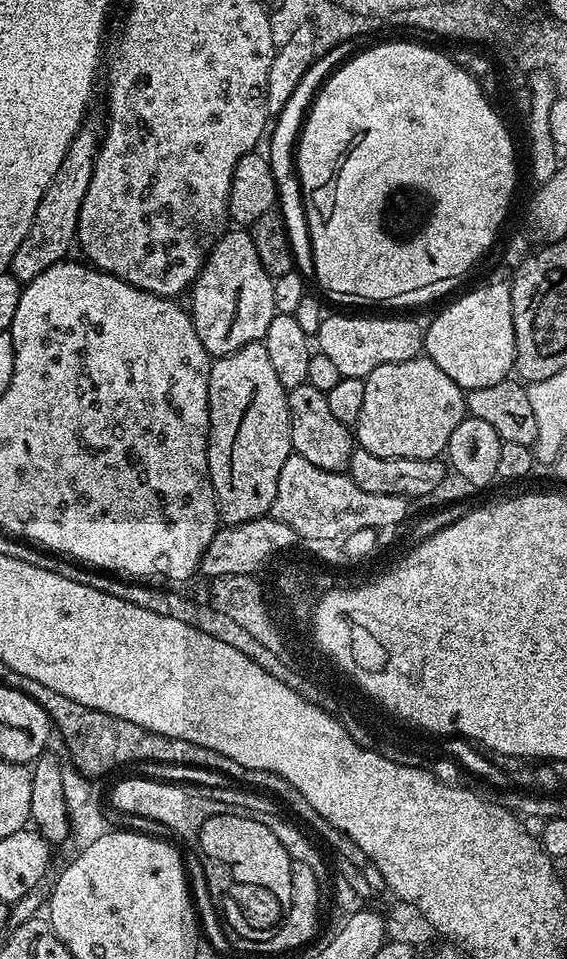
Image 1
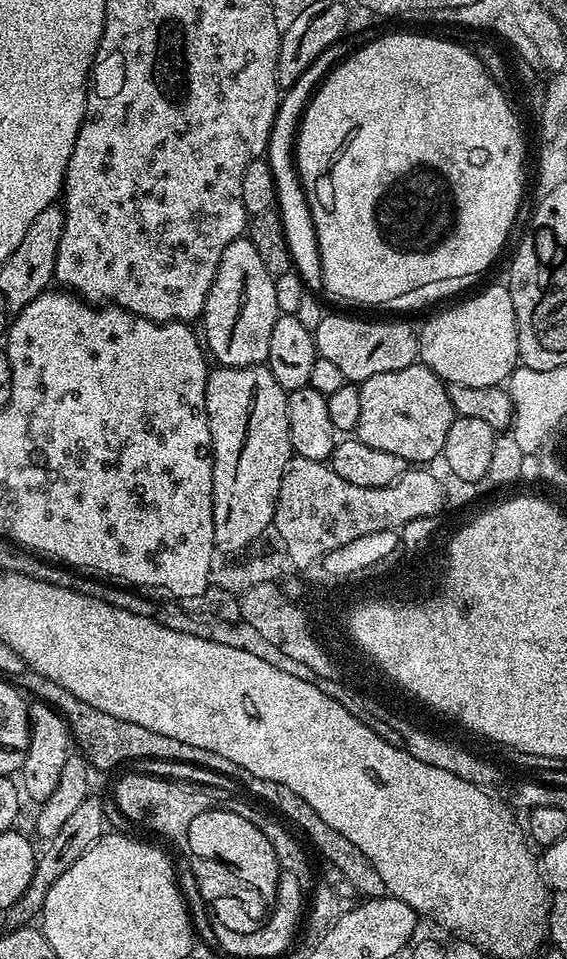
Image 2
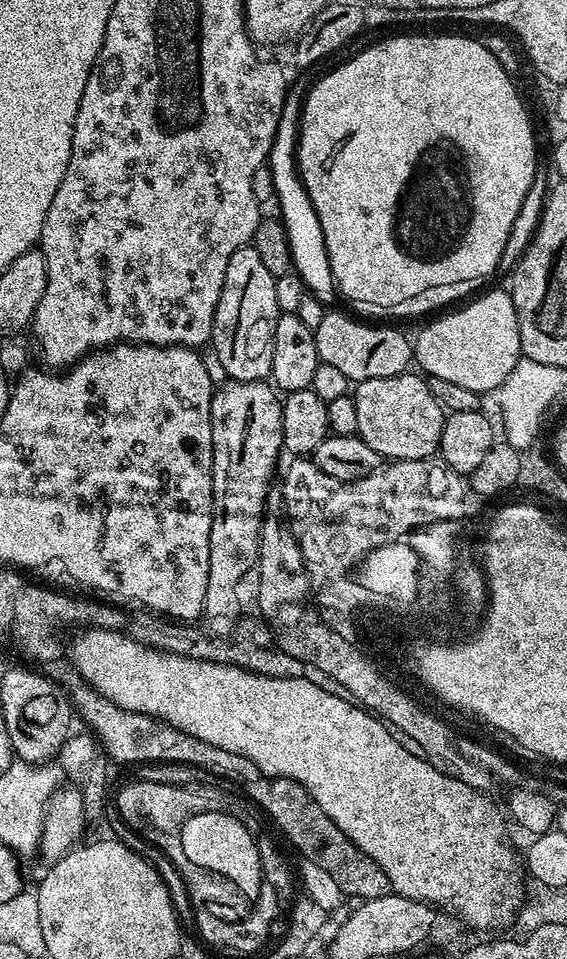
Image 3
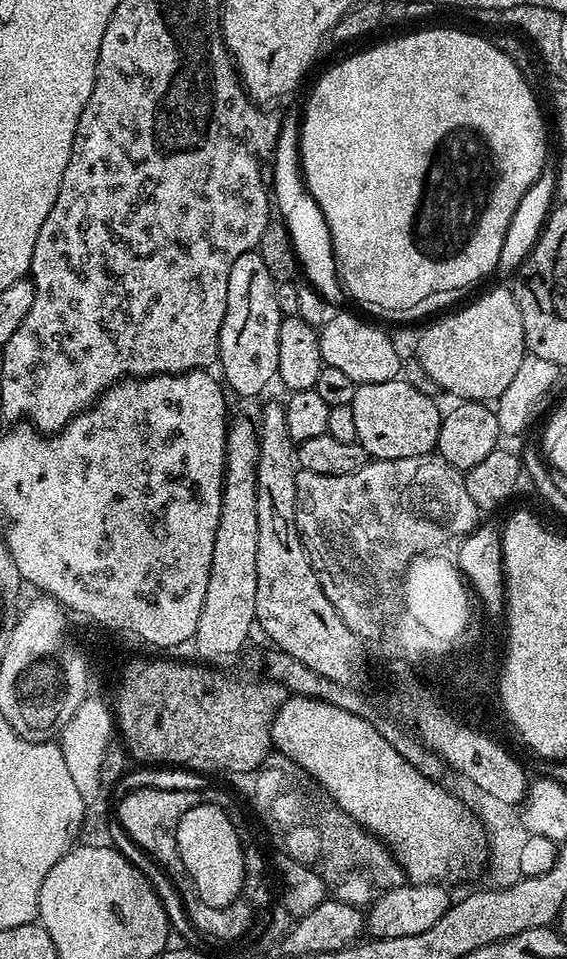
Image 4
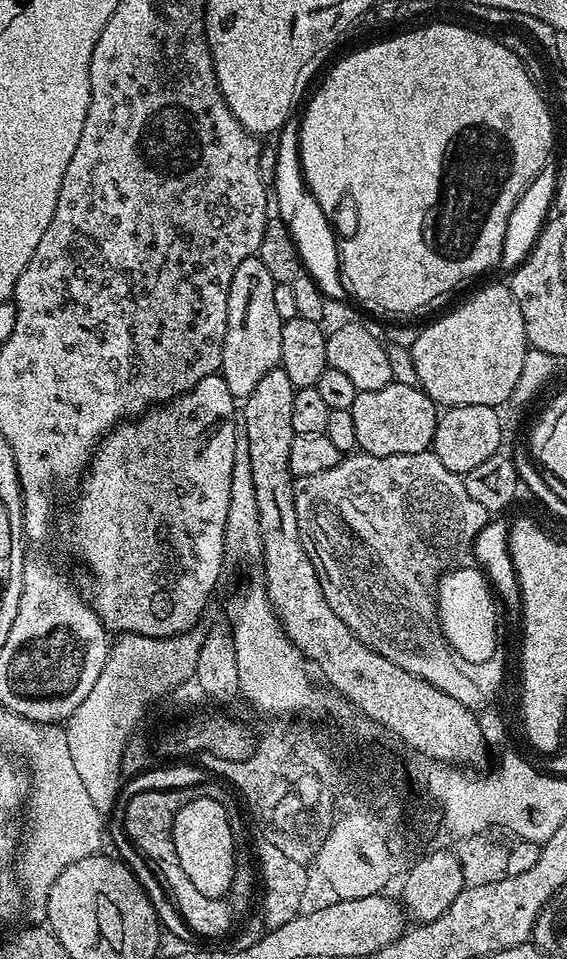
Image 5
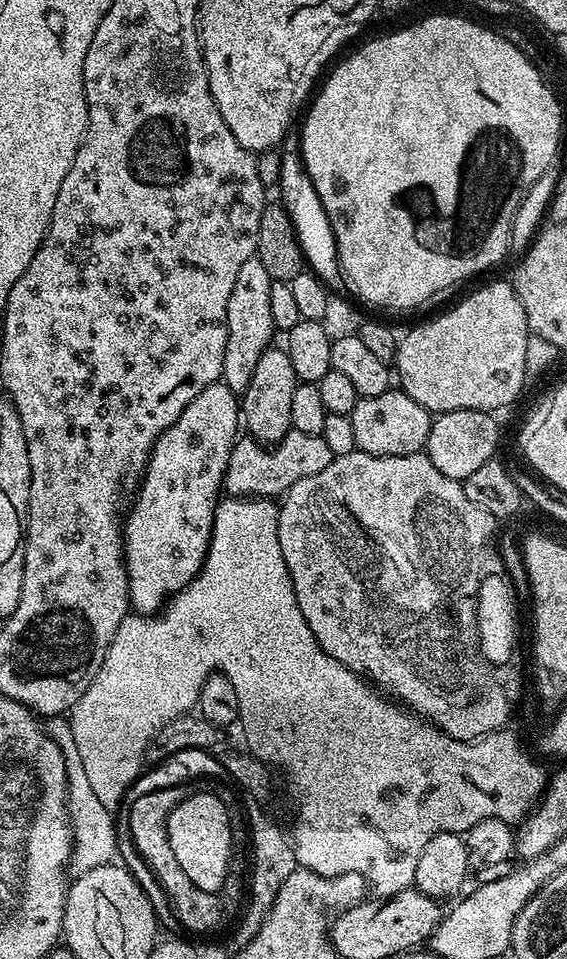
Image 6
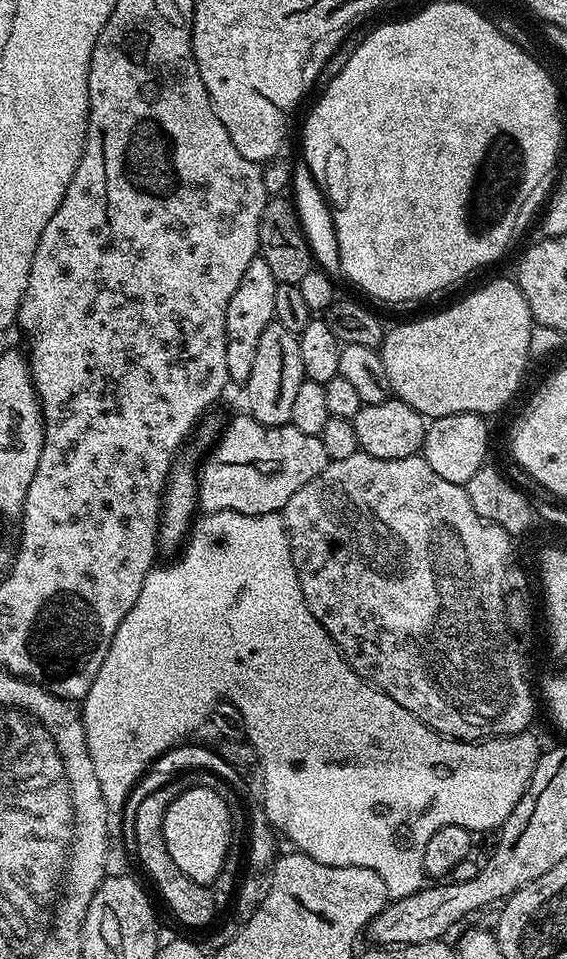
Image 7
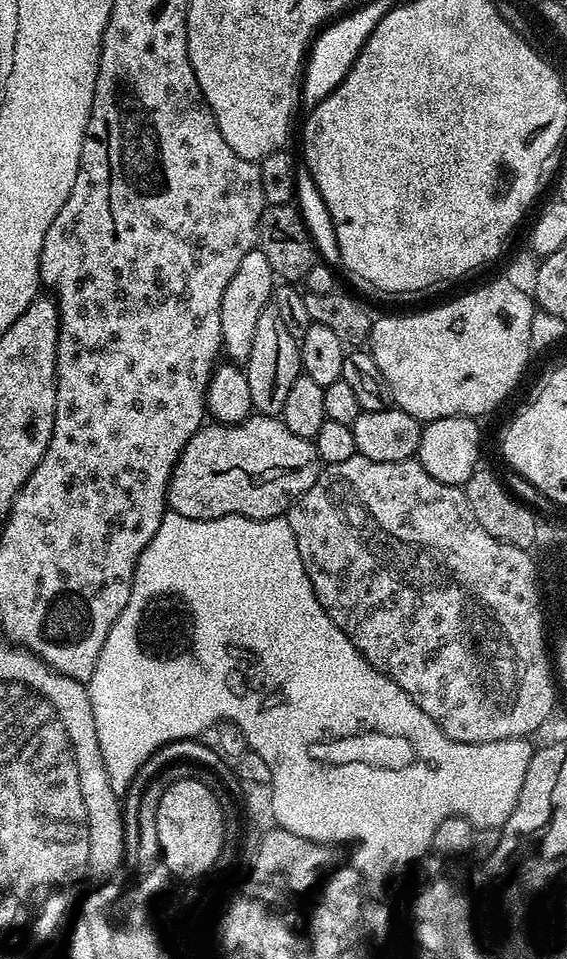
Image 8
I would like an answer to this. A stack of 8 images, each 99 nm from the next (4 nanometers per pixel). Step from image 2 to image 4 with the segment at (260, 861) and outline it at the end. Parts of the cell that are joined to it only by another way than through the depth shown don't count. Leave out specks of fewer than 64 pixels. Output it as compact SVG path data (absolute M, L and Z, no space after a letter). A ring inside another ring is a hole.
M200 804L186 814L182 814L177 828L177 846L184 852L184 860L188 868L192 868L192 876L196 876L196 884L200 884L200 892L204 892L204 900L208 904L228 904L232 896L242 896L244 891L244 845L240 843L240 833L231 825L230 818L218 805Z

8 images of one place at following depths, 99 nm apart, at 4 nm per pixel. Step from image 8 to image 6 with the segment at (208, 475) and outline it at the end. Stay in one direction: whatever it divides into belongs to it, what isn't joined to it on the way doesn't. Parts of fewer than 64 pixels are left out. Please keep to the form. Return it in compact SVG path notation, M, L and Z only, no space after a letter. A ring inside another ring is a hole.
M290 431L267 450L251 438L237 439L232 446L230 462L226 466L223 491L228 496L247 496L249 498L280 498L294 482L310 478L310 474L322 474L333 460L330 446L321 436Z

